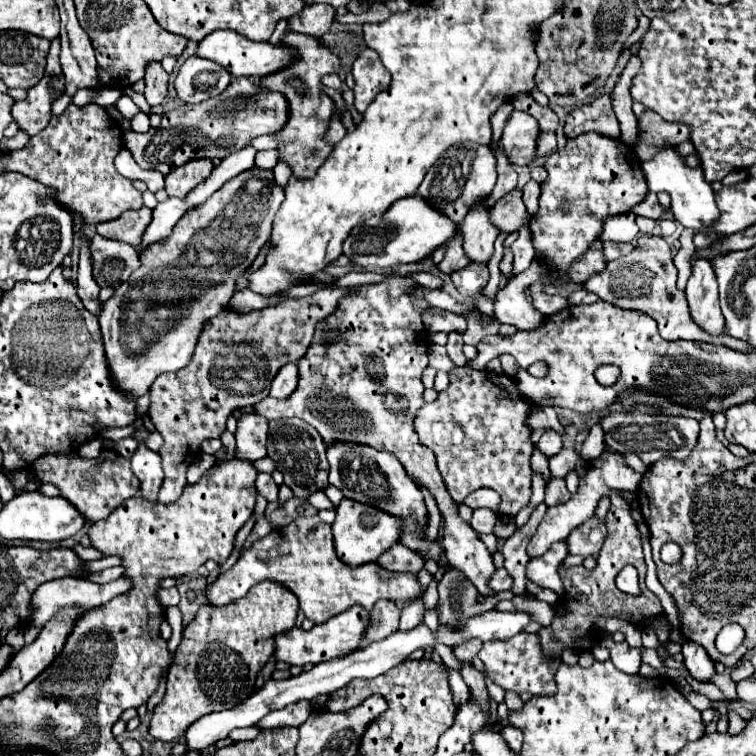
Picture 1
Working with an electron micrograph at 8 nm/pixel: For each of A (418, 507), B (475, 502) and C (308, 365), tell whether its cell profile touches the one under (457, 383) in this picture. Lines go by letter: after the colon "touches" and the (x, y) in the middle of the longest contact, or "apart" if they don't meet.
A: apart
B: touches (489, 488)
C: touches (434, 455)

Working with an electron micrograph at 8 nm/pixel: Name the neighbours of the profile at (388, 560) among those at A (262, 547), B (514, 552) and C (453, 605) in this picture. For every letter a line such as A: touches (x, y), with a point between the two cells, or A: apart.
A: touches (394, 571)
B: apart
C: apart

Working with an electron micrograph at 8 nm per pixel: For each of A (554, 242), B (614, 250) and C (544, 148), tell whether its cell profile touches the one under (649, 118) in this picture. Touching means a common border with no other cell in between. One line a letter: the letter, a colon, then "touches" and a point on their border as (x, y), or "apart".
A: touches (637, 155)
B: apart
C: apart

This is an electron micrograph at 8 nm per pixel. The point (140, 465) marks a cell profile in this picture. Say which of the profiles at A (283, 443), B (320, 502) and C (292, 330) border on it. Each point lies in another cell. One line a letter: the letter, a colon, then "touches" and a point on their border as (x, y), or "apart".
A: apart
B: apart
C: touches (163, 475)

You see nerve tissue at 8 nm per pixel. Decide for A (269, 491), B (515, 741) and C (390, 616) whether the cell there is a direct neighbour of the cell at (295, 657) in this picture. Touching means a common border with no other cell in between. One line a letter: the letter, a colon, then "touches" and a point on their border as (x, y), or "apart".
A: apart
B: apart
C: touches (366, 630)

